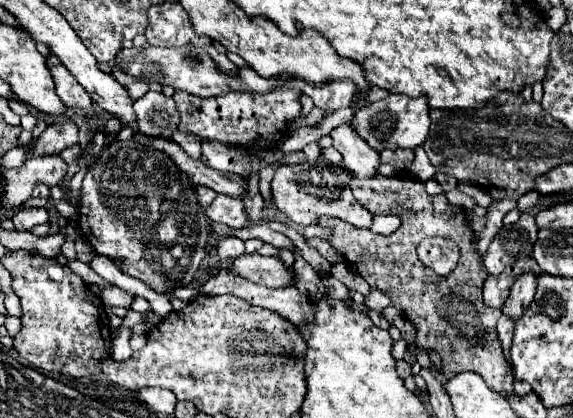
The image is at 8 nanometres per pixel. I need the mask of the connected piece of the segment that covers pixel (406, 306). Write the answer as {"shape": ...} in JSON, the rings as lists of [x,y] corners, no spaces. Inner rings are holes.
{"shape":[[[341,168],[341,172],[347,174],[349,178],[349,188],[353,192],[353,196],[373,214],[391,214],[391,216],[397,216],[401,218],[401,228],[395,230],[393,234],[375,234],[371,232],[369,228],[355,228],[351,224],[347,224],[345,220],[341,218],[335,218],[335,216],[321,216],[317,226],[321,228],[329,228],[331,236],[329,236],[329,244],[345,258],[345,262],[363,278],[369,282],[371,288],[377,288],[381,290],[383,294],[387,294],[393,302],[393,306],[413,324],[413,328],[417,330],[417,336],[413,342],[407,344],[407,350],[415,356],[417,350],[425,350],[425,352],[437,352],[441,356],[441,370],[445,374],[445,378],[453,378],[455,374],[459,372],[465,372],[465,370],[473,370],[477,374],[483,376],[483,380],[487,382],[487,386],[495,392],[499,392],[501,396],[509,398],[515,394],[513,390],[513,372],[511,372],[511,364],[507,362],[505,354],[503,354],[503,348],[501,348],[501,340],[497,336],[497,320],[501,316],[501,310],[495,310],[495,308],[489,308],[485,306],[483,302],[483,296],[481,296],[481,286],[483,286],[483,280],[487,278],[487,272],[485,272],[485,266],[483,266],[483,260],[477,252],[477,246],[473,244],[473,230],[469,228],[469,222],[467,222],[467,214],[463,208],[455,208],[447,198],[445,194],[437,194],[437,196],[431,196],[425,192],[425,184],[417,178],[411,178],[411,176],[381,176],[381,174],[375,174],[371,178],[357,178],[353,176],[353,172],[349,172],[347,168]],[[425,236],[445,236],[449,240],[453,240],[459,250],[461,250],[461,258],[459,258],[459,264],[455,268],[455,274],[449,274],[449,276],[439,276],[435,274],[431,268],[425,268],[421,264],[421,260],[417,258],[417,244],[425,238]]]}

